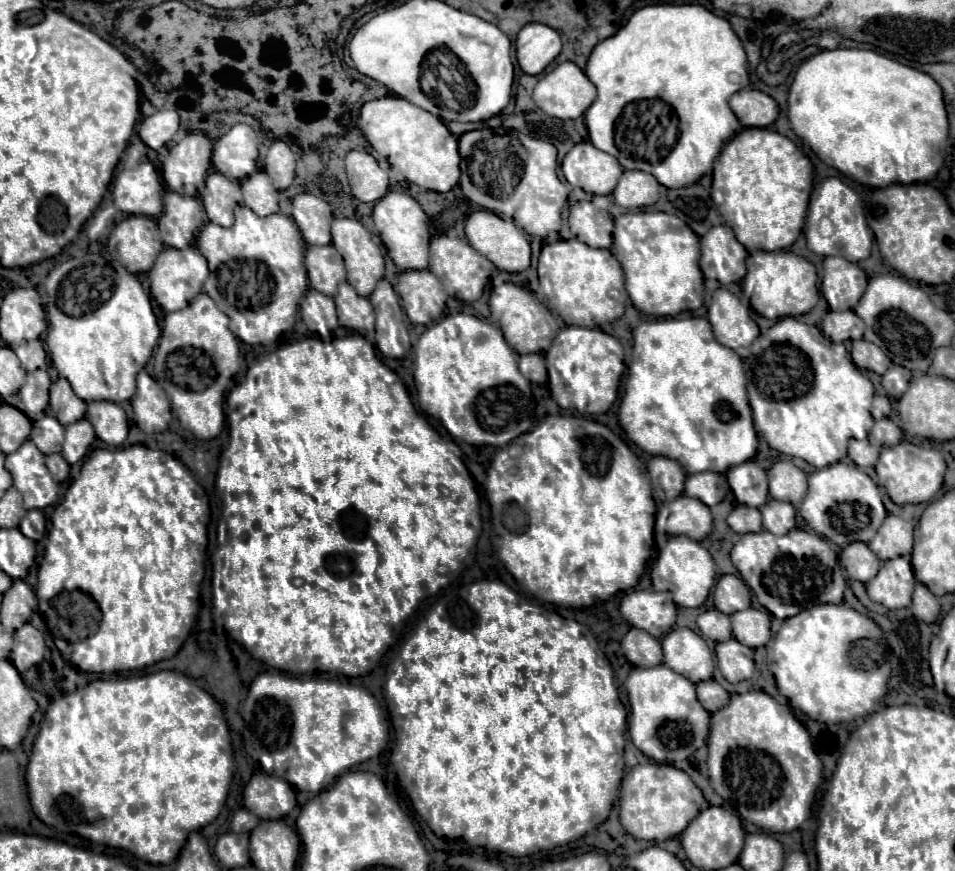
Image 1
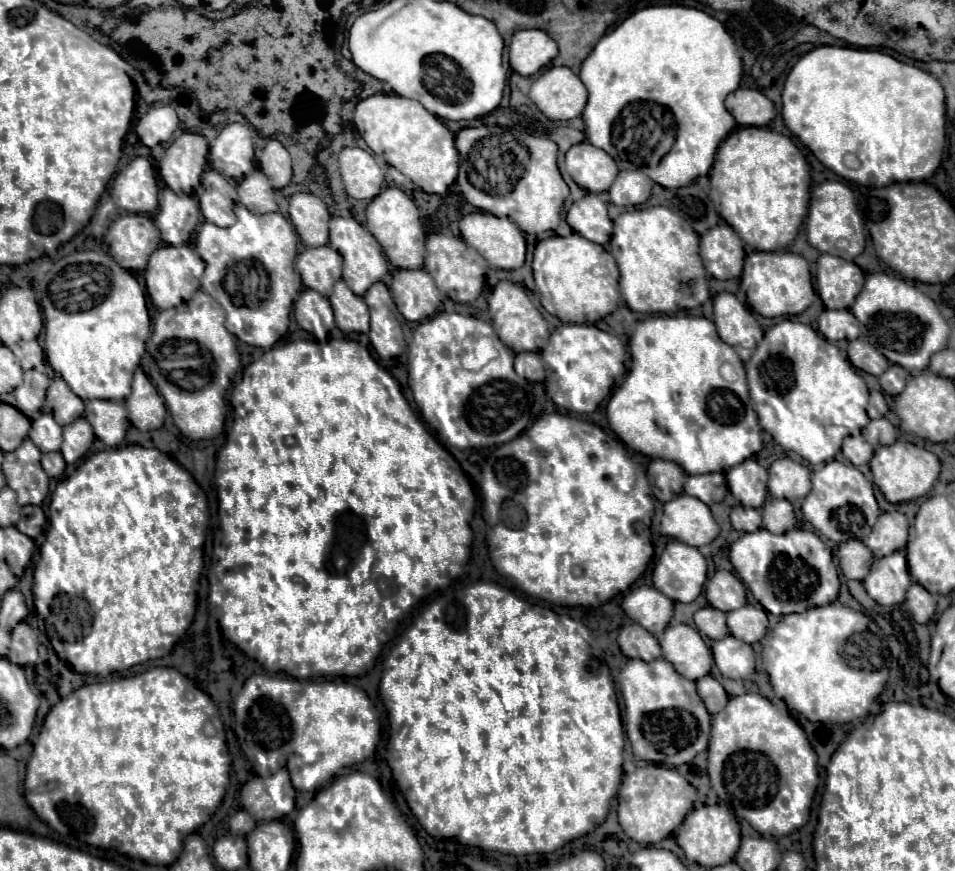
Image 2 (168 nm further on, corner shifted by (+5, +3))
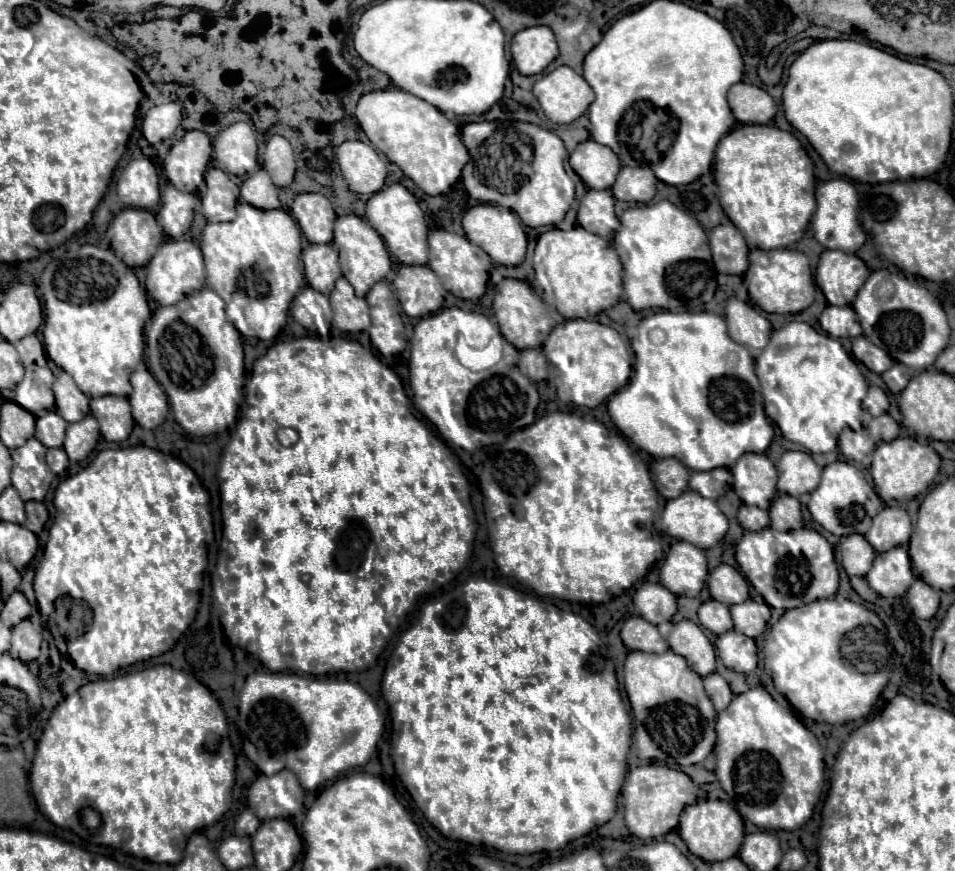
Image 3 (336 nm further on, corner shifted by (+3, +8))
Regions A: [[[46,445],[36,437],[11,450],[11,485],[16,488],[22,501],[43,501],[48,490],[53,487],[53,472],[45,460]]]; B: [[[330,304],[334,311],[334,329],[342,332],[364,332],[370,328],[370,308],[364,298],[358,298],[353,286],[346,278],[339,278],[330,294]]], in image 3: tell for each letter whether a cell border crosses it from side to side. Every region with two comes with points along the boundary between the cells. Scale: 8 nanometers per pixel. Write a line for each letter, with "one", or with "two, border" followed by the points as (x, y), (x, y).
A: one
B: one

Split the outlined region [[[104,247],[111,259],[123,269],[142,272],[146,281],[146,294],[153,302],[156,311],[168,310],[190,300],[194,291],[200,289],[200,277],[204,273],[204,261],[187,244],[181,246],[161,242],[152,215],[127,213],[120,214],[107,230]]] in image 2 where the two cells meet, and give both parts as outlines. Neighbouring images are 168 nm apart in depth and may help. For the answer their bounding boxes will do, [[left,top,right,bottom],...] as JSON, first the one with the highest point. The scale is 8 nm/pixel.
[[104,214,162,273],[142,243,204,311]]

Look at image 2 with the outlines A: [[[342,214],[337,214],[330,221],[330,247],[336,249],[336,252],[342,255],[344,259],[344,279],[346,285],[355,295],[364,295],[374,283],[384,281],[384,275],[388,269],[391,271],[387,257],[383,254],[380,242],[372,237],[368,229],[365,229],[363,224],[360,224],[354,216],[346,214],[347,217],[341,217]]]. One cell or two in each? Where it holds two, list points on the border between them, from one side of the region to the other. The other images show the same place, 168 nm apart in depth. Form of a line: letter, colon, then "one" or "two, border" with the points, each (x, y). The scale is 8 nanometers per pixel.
A: one

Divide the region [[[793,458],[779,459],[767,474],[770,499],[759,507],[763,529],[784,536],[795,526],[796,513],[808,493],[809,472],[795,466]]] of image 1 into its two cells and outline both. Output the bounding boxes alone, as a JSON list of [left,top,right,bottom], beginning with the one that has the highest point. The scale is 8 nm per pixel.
[[768,457,809,510],[759,499,797,536]]

